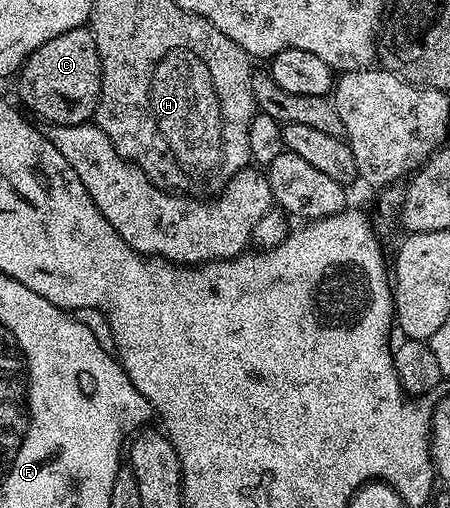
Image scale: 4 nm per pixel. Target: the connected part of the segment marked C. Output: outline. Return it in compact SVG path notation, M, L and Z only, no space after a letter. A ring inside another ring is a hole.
M88 27L76 28L59 34L59 38L51 38L51 42L43 42L22 64L16 80L22 102L38 121L63 126L92 121L101 96L101 59L92 32Z

